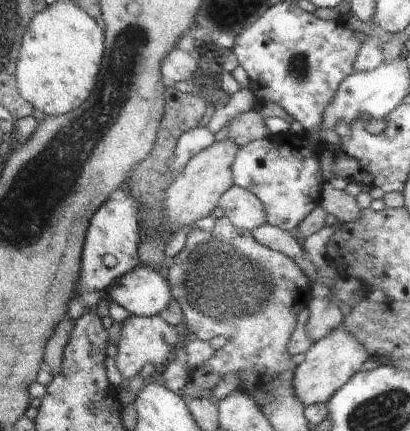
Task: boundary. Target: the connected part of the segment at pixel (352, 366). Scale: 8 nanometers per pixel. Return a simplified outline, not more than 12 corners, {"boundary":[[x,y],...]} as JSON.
{"boundary":[[344,329],[313,343],[292,373],[304,408],[326,404],[369,357]]}

